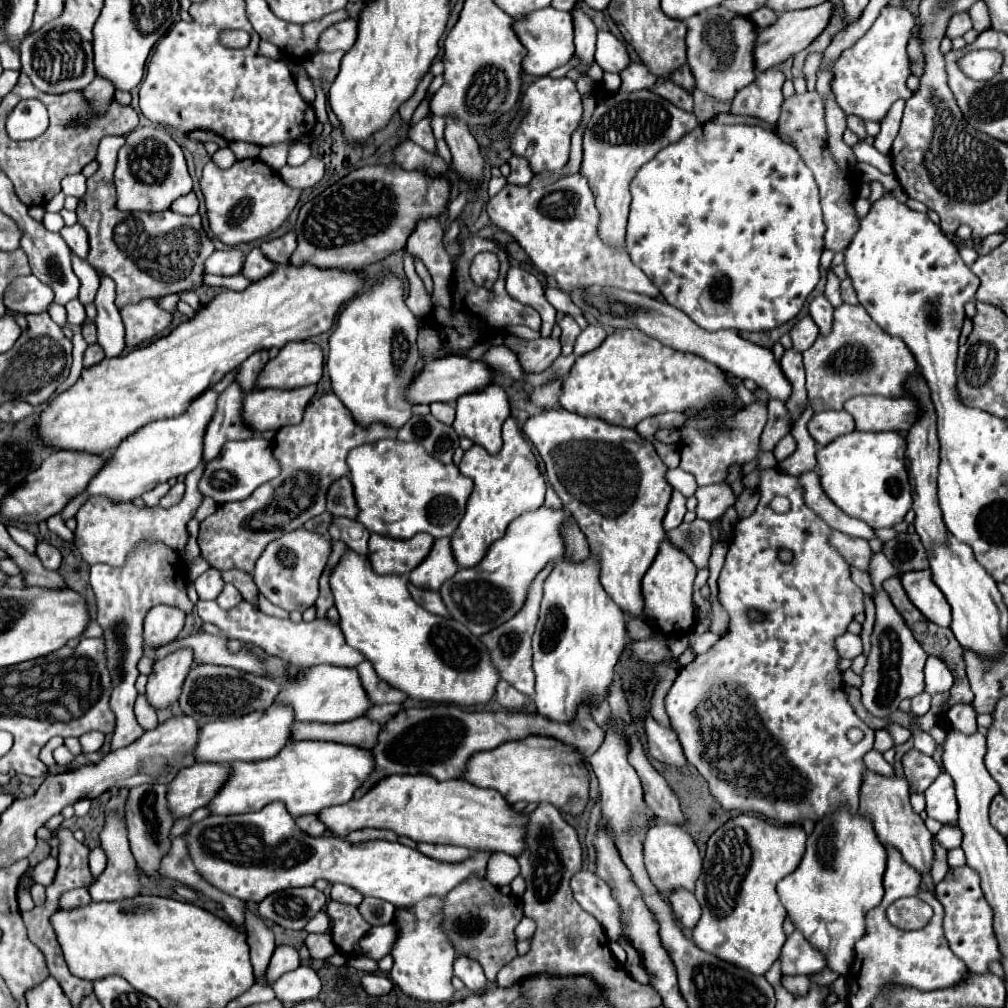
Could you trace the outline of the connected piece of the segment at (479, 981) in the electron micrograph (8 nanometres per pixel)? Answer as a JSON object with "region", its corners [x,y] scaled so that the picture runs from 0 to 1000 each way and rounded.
{"region":[[[454,948],[450,954],[450,966],[462,976],[462,980],[470,986],[478,986],[484,978],[484,972],[474,956],[462,948]]]}

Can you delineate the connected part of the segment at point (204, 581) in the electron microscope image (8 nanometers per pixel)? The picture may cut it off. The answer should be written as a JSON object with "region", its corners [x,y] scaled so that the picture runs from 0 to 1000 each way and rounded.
{"region":[[[206,563],[200,571],[196,571],[196,575],[192,577],[192,581],[194,581],[194,587],[196,587],[196,591],[200,595],[214,595],[214,591],[222,583],[222,575],[220,575],[218,565]]]}

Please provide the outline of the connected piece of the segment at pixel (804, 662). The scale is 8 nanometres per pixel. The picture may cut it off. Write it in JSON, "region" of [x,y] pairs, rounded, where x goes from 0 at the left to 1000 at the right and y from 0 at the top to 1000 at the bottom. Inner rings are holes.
{"region":[[[764,464],[764,466],[754,466],[752,472],[752,486],[754,486],[754,498],[750,502],[750,508],[746,512],[742,512],[740,516],[734,516],[732,520],[728,520],[728,528],[726,528],[726,536],[722,540],[722,550],[720,550],[720,558],[718,563],[714,567],[712,573],[712,595],[716,599],[716,603],[722,607],[722,623],[720,627],[714,631],[714,635],[698,649],[690,651],[683,661],[679,661],[677,665],[673,665],[673,673],[667,679],[667,683],[661,688],[661,706],[665,712],[665,720],[667,724],[673,728],[673,734],[679,742],[681,754],[698,770],[698,774],[704,780],[704,786],[708,788],[708,792],[722,804],[738,804],[738,806],[750,806],[756,808],[760,812],[766,812],[770,815],[776,817],[796,817],[796,813],[804,812],[804,813],[813,813],[821,804],[831,802],[833,796],[841,796],[843,804],[849,806],[851,804],[851,790],[853,790],[853,780],[859,768],[859,758],[857,758],[857,748],[863,746],[867,742],[867,724],[861,722],[845,704],[841,690],[837,687],[837,679],[835,679],[835,667],[831,665],[831,657],[833,651],[827,643],[827,635],[831,631],[835,631],[835,627],[839,627],[841,619],[847,615],[849,609],[857,607],[857,587],[843,575],[843,562],[839,560],[839,556],[831,550],[831,546],[827,542],[823,542],[823,528],[825,524],[821,520],[815,518],[815,514],[800,504],[800,498],[796,498],[796,480],[790,472],[784,472],[780,468],[774,468],[772,464]],[[770,492],[780,492],[784,496],[784,506],[778,510],[772,510],[764,504],[764,494]],[[774,544],[784,544],[788,548],[788,556],[784,560],[778,560],[772,556],[772,546]],[[742,605],[752,605],[756,607],[754,615],[744,617],[742,613]],[[843,722],[853,722],[857,726],[857,732],[851,738],[845,738],[839,730],[839,726]]]}

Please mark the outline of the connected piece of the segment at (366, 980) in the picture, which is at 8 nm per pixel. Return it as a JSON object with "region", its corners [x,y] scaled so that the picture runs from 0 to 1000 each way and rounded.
{"region":[[[363,966],[357,976],[367,988],[381,988],[389,982],[389,974],[383,968],[375,968],[375,966]]]}

